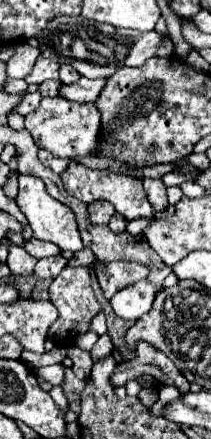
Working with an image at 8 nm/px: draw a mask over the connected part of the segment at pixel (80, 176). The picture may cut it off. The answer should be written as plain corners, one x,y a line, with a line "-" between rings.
71,161
69,167
63,171
61,179
63,179
63,185
65,185
67,193
71,193
73,197
77,197
81,201
105,199
105,201
113,203
115,211
121,213
127,221
137,219
137,217
153,217
153,207
147,201
143,181
137,179
137,177
117,175
117,173
111,173
111,171
95,171
95,169
87,169
85,165
81,165
77,161

